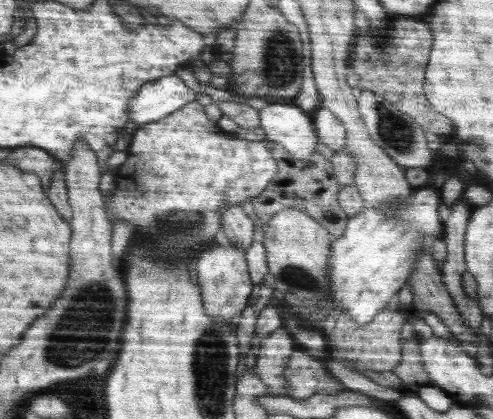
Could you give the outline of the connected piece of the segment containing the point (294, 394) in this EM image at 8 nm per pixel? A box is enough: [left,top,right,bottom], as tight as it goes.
[283,345,346,400]

